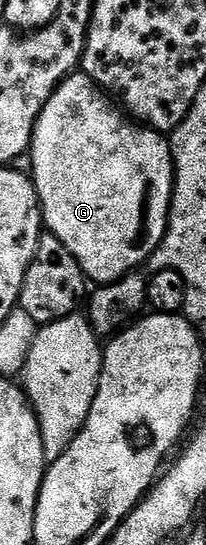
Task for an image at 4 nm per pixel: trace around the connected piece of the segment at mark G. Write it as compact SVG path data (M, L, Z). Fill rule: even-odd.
M76 70L57 86L53 98L45 102L45 110L41 110L41 118L37 118L35 133L31 139L31 151L33 158L33 170L30 175L35 181L35 189L39 195L39 206L43 210L43 223L46 231L50 235L56 236L61 242L65 242L65 250L79 259L79 264L83 267L83 272L87 275L88 281L102 286L112 284L123 276L130 276L144 263L150 261L163 244L163 239L167 233L167 218L171 214L171 193L175 191L175 161L171 155L171 142L164 133L156 132L153 128L148 128L134 119L128 118L112 101L106 92L99 85L94 84L82 70Z

